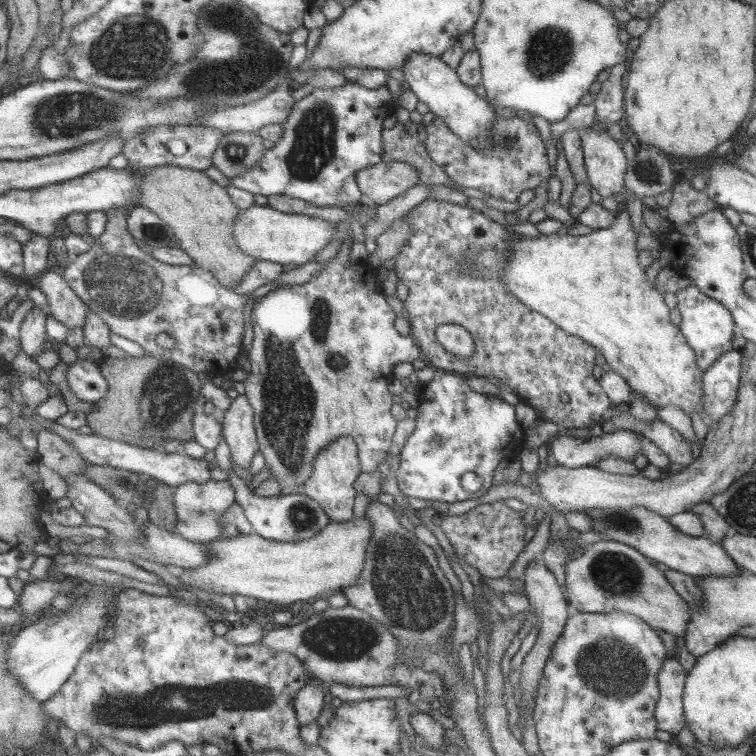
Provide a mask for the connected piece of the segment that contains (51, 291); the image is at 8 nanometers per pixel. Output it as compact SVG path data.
M53 267L39 278L38 284L49 297L50 312L55 318L71 330L84 328L90 307L79 298L74 287L67 283L62 272Z

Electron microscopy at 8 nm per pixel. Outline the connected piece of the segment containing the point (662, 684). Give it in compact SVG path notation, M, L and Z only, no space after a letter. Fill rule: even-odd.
M666 658L661 663L657 674L659 698L654 717L656 728L672 736L677 735L684 725L682 696L685 678L686 672L675 659Z

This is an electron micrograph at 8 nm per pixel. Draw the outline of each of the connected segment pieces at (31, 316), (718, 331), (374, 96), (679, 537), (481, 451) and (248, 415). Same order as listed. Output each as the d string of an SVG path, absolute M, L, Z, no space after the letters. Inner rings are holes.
M40 308L34 309L27 315L22 326L22 348L29 357L41 356L45 350L48 336L47 319L49 313Z
M691 284L676 292L675 296L676 307L681 317L679 330L687 344L694 350L699 368L704 371L717 357L732 349L731 336L736 329L731 313L722 304L705 296Z
M350 82L337 88L314 89L302 99L296 100L290 117L285 121L282 138L267 150L264 158L241 177L235 177L231 184L265 197L287 195L305 200L315 206L361 206L366 197L358 183L359 170L367 170L382 161L384 144L382 140L381 120L393 112L391 94L386 85L373 90Z
M634 506L627 510L593 508L582 510L582 512L591 517L592 531L601 534L603 540L622 542L627 546L632 546L644 557L650 558L656 563L661 562L671 570L689 575L695 584L700 584L708 576L728 576L731 578L744 572L744 569L741 569L733 562L732 558L727 556L720 543L711 542L704 535L692 537L680 533L666 521L665 517L646 508L640 506Z
M435 369L433 377L431 380L423 384L421 389L416 394L416 398L417 406L415 406L415 409L417 410L417 416L415 416L414 419L414 429L413 432L407 437L403 448L399 451L399 466L394 473L398 489L405 497L411 496L428 501L436 500L437 502L444 504L452 503L457 500L469 500L471 498L477 499L482 494L485 494L485 492L492 486L492 476L494 475L494 470L497 468L499 462L516 457L517 453L521 451L529 441L527 431L517 422L517 420L515 420L514 406L508 404L499 396L479 394L478 392L471 390L464 376L457 375L456 373L449 373L448 371L443 371L441 369ZM464 472L475 472L475 474L481 477L482 485L474 493L465 491L461 485L459 485L459 480Z
M238 395L231 408L223 413L222 435L232 450L232 460L250 470L254 456L260 451L258 431L254 425L255 408L247 395Z

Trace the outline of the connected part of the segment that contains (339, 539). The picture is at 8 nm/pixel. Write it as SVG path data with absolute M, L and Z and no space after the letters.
M355 517L345 522L331 521L321 533L301 542L277 542L263 538L253 532L251 535L225 538L208 543L210 561L205 566L189 569L179 576L181 582L215 594L244 594L274 604L299 604L299 600L315 598L329 590L344 590L355 587L364 573L368 546L373 538L372 520L367 517Z

